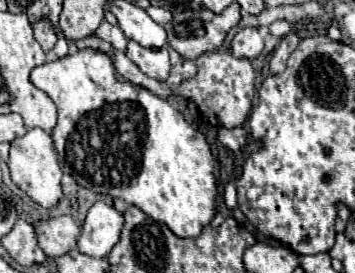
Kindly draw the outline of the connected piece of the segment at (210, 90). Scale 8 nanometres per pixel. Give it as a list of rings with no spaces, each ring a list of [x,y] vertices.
[[[214,50],[208,54],[202,54],[196,60],[198,74],[192,80],[182,82],[176,90],[184,98],[194,98],[198,110],[206,120],[214,126],[224,128],[236,128],[242,126],[252,110],[252,98],[254,98],[254,84],[256,84],[256,72],[252,68],[250,60],[234,58],[228,50]]]

